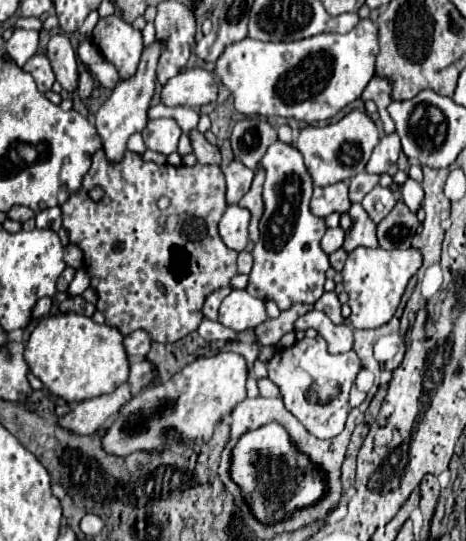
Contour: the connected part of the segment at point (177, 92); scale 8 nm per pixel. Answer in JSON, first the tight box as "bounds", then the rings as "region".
{"bounds":[161,69,217,107],"region":[[[185,69],[161,91],[161,101],[169,107],[201,107],[217,99],[217,81],[207,69]]]}

